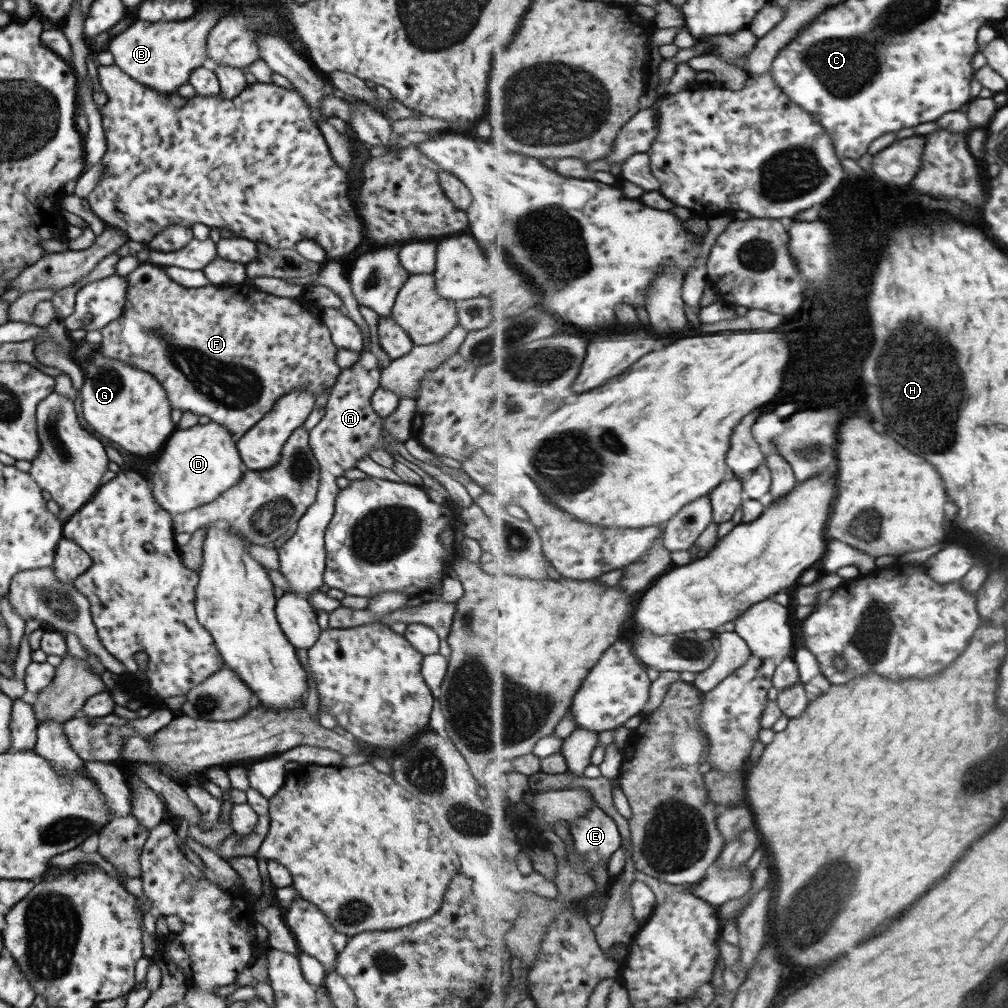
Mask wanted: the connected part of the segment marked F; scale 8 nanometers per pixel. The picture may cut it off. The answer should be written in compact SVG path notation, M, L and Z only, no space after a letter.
M149 262L139 264L133 273L125 275L127 288L125 293L125 306L122 308L120 318L113 320L108 325L102 327L100 331L101 340L99 351L104 357L113 361L121 361L134 366L139 370L153 375L157 382L166 392L167 400L171 408L177 408L182 413L196 414L197 416L207 416L210 421L227 428L228 433L239 438L245 434L269 409L273 403L280 399L284 394L291 393L295 389L309 389L315 398L323 388L328 388L335 382L340 368L336 365L336 346L330 339L329 329L324 325L319 317L320 308L313 305L301 305L297 299L278 297L269 294L251 284L237 284L233 288L215 288L215 286L203 286L203 288L183 288L180 284L169 279L161 266L152 265Z

